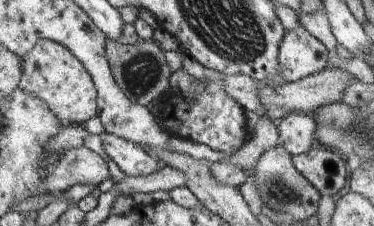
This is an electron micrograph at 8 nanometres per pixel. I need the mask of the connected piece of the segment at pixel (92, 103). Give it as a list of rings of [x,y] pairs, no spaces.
[[[49,39],[38,41],[21,59],[19,88],[45,101],[60,123],[84,124],[97,115],[97,91],[85,65],[61,43]]]

